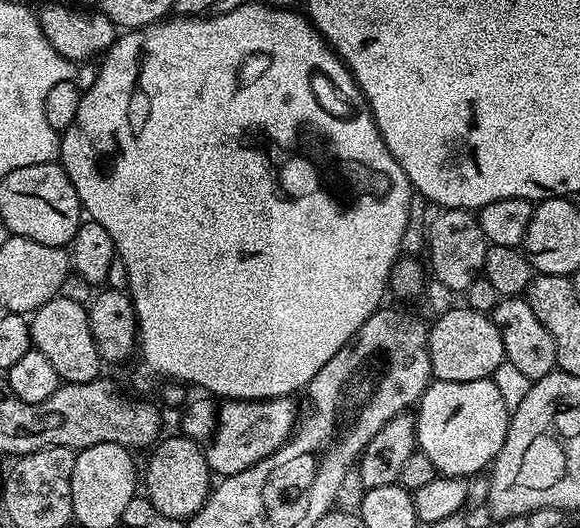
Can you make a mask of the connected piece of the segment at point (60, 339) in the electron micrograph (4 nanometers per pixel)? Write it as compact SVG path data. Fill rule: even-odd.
M60 296L51 299L43 308L33 311L29 318L33 349L43 352L55 367L55 372L65 384L87 384L102 377L103 359L97 351L95 336L91 336L88 309L75 300Z

